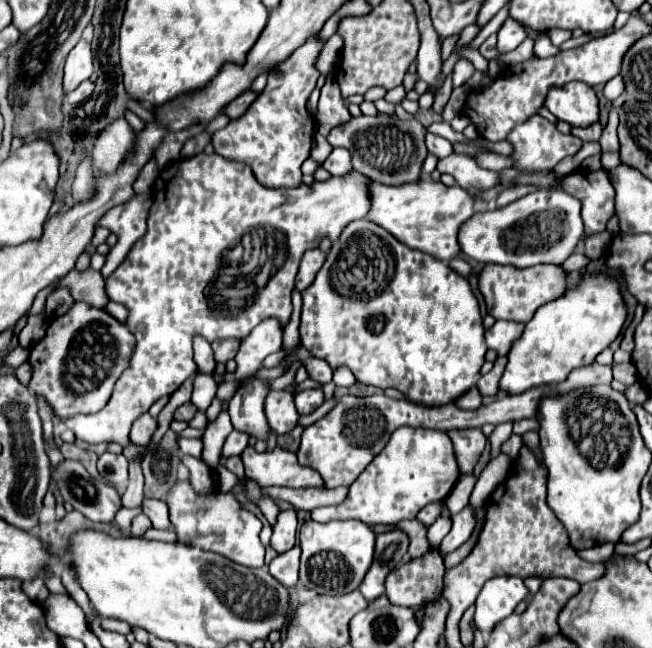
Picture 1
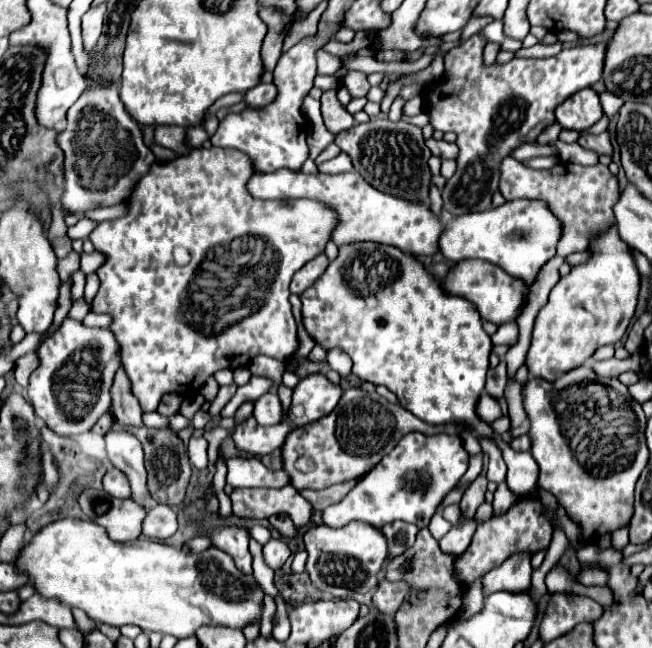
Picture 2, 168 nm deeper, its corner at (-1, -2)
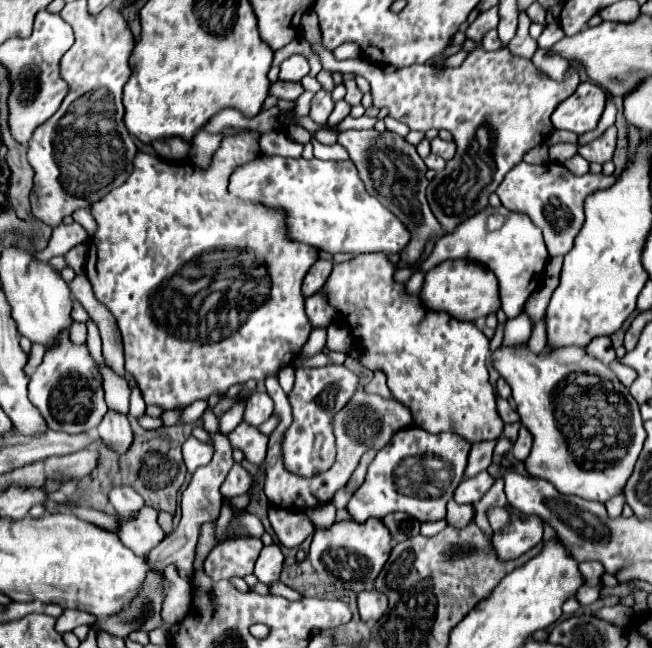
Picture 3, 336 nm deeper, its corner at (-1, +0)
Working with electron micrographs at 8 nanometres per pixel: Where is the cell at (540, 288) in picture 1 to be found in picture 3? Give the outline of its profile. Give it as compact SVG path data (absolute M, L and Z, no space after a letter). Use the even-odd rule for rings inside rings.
M446 260L444 264L438 264L430 272L426 272L424 288L420 292L420 298L424 300L426 308L432 310L444 310L450 316L456 316L460 320L476 320L486 318L490 314L496 314L502 306L500 292L498 292L498 278L492 270L472 262L472 260Z

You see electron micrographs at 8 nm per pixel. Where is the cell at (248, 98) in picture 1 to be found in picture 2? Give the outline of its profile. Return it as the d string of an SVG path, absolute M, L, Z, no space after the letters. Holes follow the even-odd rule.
M258 84L252 90L244 94L244 102L248 102L252 108L264 108L276 98L276 86L274 84Z

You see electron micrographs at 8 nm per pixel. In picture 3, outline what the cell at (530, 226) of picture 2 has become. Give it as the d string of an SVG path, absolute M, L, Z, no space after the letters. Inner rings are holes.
M488 206L476 216L470 216L468 220L460 222L454 228L454 232L444 232L436 240L432 254L424 260L420 270L428 272L436 268L436 264L450 260L450 258L468 258L496 272L496 278L500 280L502 310L508 318L516 318L524 312L524 304L530 298L530 294L542 286L544 268L550 256L542 240L540 228L532 224L528 214L522 214L522 212L510 214L506 210Z

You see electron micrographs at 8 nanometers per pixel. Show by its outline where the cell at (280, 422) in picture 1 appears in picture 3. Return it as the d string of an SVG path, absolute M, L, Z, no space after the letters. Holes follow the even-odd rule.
M252 392L248 402L246 402L246 412L244 412L244 422L252 426L260 426L272 416L274 402L266 392Z

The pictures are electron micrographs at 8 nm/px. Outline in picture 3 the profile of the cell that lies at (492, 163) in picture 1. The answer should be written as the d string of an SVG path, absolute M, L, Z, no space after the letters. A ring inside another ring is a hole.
M434 138L430 140L430 146L432 146L432 152L436 156L442 156L444 160L450 160L454 154L456 154L456 144L454 142L446 142L442 138Z

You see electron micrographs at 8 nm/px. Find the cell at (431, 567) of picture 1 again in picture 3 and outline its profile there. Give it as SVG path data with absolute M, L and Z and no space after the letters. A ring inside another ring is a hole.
M368 590L358 594L358 610L362 620L378 620L388 608L388 596L378 590Z

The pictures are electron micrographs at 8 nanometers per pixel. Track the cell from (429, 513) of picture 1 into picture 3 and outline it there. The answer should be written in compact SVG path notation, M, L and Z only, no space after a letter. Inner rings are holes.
M496 440L494 442L474 442L472 444L470 456L468 456L468 466L466 466L466 472L464 472L466 478L472 478L472 476L484 472L490 466L494 446L496 446Z

